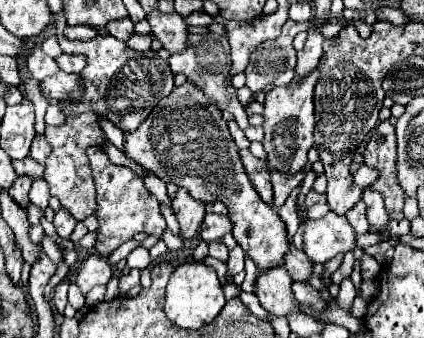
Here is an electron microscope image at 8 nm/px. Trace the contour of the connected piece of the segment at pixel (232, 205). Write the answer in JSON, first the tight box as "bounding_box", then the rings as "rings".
{"bounding_box":[124,82,290,270],"rings":[[[186,82],[170,92],[132,134],[124,134],[126,156],[164,182],[174,182],[178,188],[186,188],[198,202],[222,202],[228,208],[232,220],[232,236],[242,246],[244,254],[256,262],[260,270],[278,266],[290,242],[286,226],[278,212],[258,198],[258,192],[250,184],[242,166],[238,146],[234,144],[228,124],[222,118],[222,110],[214,100],[200,92],[194,82]]]}

